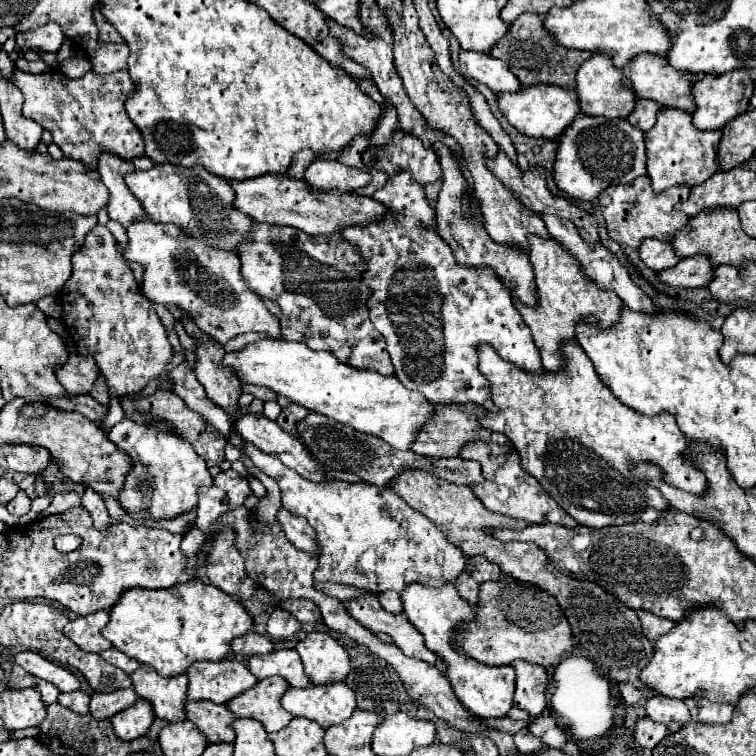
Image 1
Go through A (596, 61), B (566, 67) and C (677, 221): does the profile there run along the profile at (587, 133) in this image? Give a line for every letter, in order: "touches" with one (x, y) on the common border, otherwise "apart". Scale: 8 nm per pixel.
A: touches (603, 116)
B: apart
C: touches (619, 184)

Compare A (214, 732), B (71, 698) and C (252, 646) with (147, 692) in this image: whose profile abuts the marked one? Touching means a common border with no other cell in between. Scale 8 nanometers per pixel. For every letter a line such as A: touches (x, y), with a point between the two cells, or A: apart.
A: touches (184, 710)
B: apart
C: apart

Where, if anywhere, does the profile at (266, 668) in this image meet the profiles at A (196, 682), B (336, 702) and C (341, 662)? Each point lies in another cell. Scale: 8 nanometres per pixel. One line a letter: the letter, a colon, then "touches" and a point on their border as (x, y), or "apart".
A: touches (252, 672)
B: touches (300, 687)
C: touches (302, 665)

